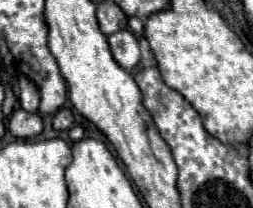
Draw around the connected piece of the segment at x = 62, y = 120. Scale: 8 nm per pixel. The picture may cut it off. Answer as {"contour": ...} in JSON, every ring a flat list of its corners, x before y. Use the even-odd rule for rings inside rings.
{"contour":[[59,109,53,117,53,127,57,131,67,131,73,127,73,113,69,109]]}

